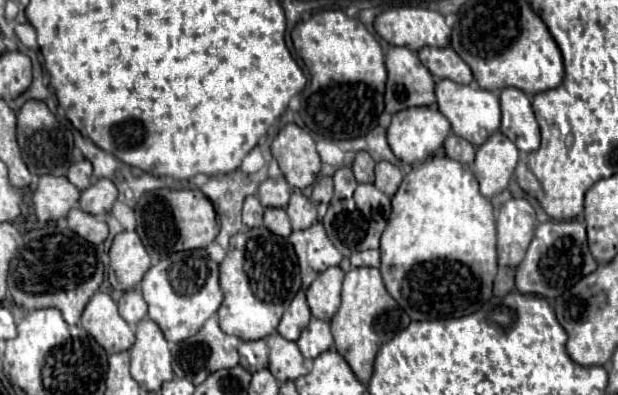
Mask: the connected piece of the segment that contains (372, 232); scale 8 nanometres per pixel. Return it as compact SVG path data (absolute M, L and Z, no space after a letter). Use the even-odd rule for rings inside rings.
M363 185L361 189L365 189L363 193L355 193L355 203L357 209L361 211L347 211L347 207L343 203L331 203L325 219L323 219L323 227L331 239L331 243L337 247L337 251L341 251L341 255L349 257L355 251L365 251L365 249L377 249L379 247L379 237L387 225L389 213L391 213L391 199L381 193L375 185Z

